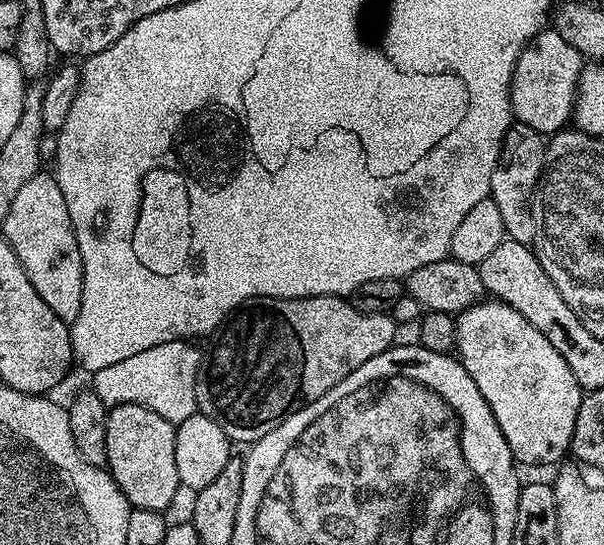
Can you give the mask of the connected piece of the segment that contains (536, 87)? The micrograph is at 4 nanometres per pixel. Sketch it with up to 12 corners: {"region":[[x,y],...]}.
{"region":[[560,33],[526,44],[510,110],[543,137],[574,113],[584,60]]}

